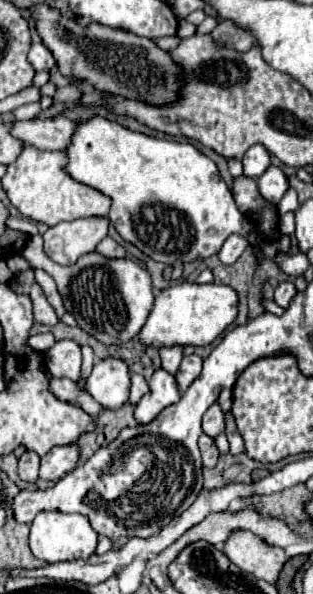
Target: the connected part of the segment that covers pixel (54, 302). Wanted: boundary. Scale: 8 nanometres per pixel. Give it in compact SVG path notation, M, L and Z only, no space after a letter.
M35 270L35 282L43 288L45 298L49 300L49 304L55 308L57 316L61 318L61 316L65 314L65 308L63 308L63 300L61 300L61 296L59 296L59 292L57 292L55 280L53 280L47 272L43 272L43 270Z

